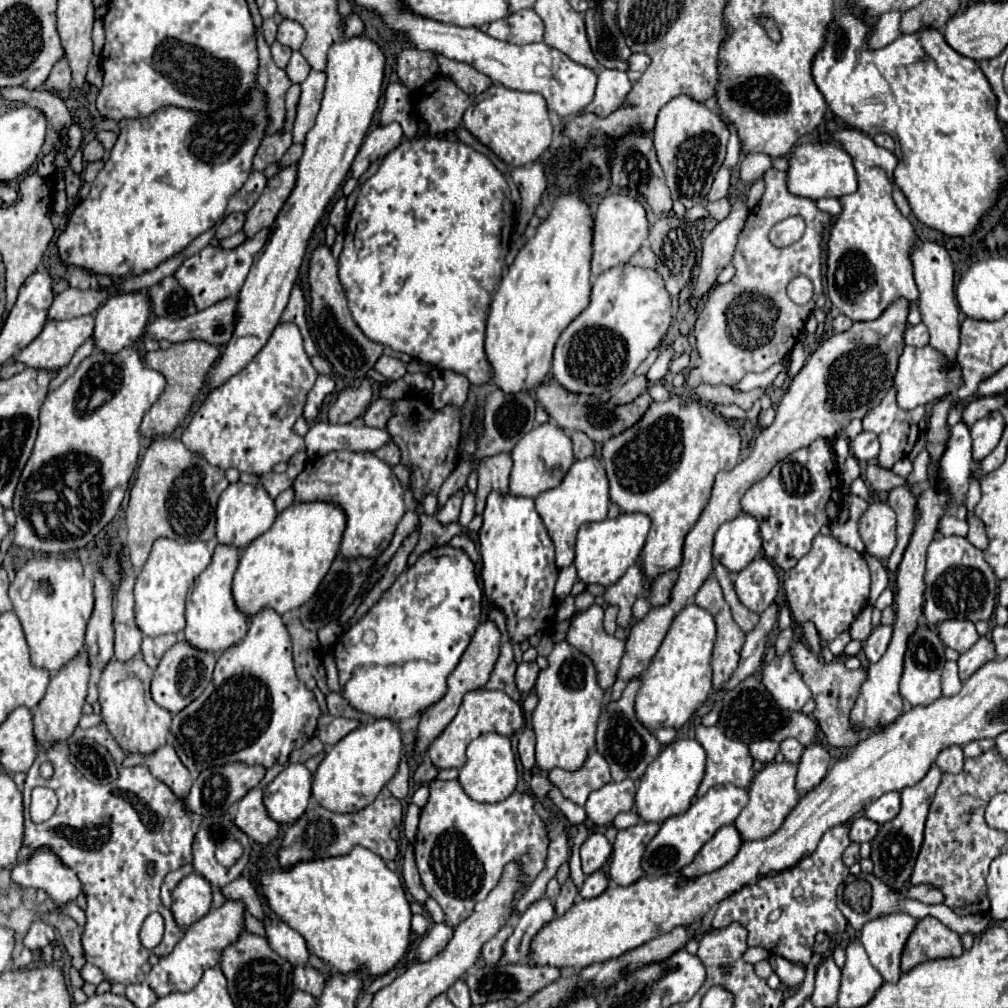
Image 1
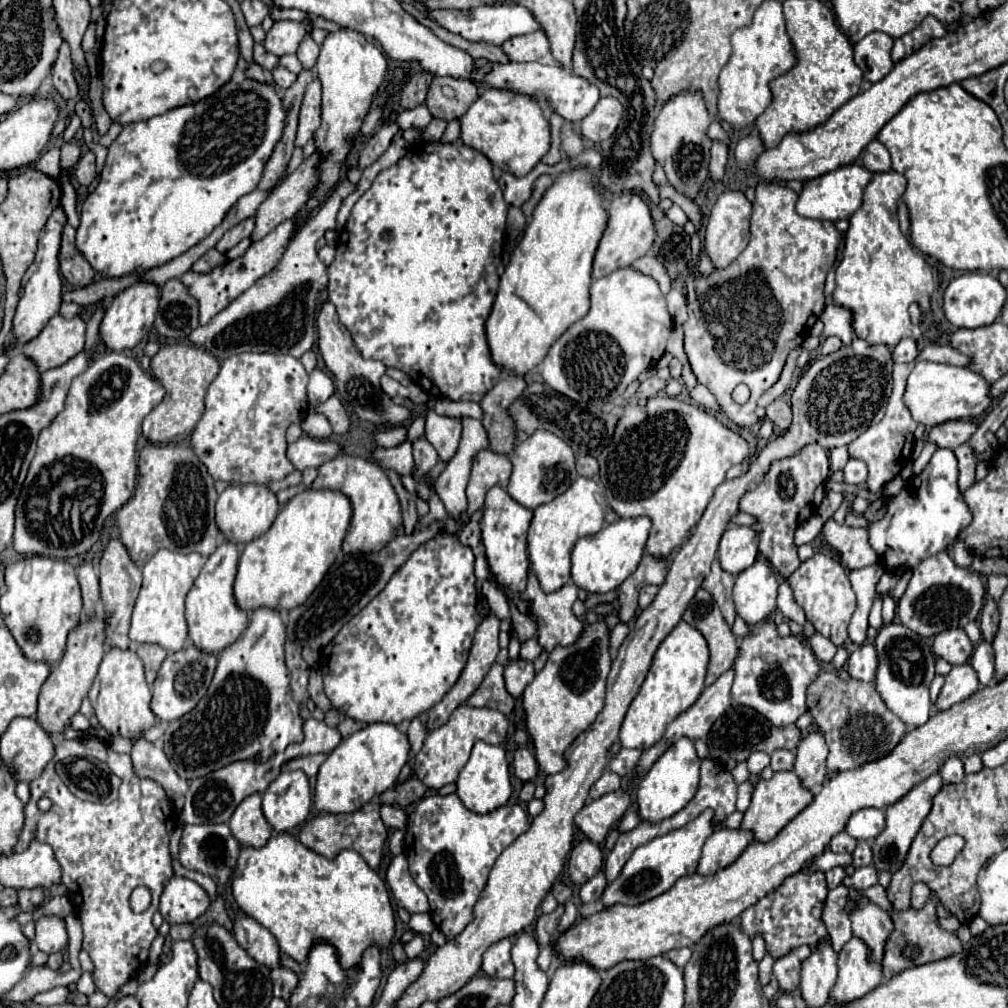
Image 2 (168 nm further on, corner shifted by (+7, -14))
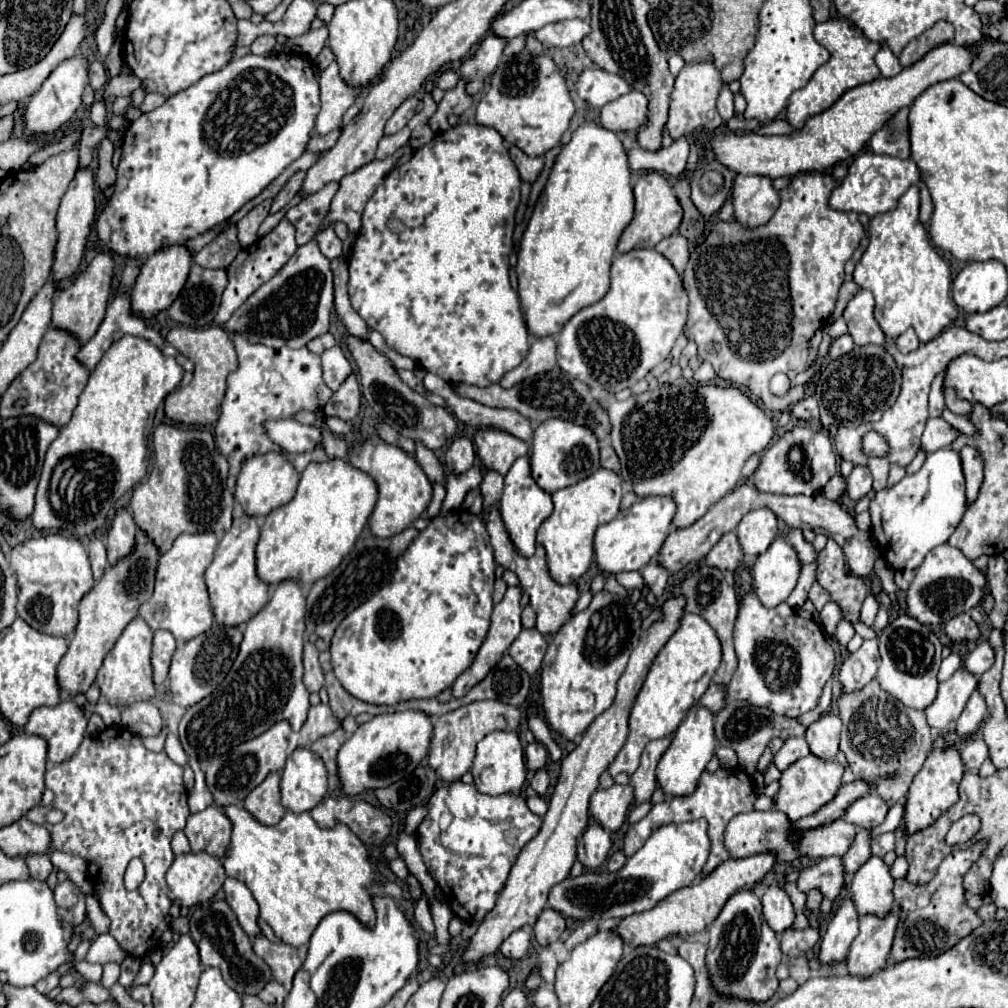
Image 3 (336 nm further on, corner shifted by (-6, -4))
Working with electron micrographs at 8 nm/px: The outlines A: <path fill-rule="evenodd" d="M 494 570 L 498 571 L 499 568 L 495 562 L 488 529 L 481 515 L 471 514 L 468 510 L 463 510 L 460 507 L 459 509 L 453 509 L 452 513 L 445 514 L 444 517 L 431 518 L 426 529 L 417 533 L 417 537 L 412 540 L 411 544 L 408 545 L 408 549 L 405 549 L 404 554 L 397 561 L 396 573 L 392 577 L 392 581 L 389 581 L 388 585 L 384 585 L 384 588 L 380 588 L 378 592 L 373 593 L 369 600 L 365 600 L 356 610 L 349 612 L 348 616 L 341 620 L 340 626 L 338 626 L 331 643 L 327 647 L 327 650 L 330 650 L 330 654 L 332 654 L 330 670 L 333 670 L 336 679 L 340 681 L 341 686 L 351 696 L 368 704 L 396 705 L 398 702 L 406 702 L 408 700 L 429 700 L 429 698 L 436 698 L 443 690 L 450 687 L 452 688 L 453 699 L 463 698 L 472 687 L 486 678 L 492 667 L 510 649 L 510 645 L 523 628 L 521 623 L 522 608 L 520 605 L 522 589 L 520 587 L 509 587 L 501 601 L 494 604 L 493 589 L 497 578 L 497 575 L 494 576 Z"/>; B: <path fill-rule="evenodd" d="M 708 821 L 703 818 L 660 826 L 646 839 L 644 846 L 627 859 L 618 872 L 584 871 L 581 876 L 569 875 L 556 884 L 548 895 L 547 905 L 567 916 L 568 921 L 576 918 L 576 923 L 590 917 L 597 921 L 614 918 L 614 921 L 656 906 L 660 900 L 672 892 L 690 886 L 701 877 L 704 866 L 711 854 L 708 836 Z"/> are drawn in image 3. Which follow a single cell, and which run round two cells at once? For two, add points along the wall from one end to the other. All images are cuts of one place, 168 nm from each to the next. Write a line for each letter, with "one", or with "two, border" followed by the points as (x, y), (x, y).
A: two, border (494, 604), (485, 638), (470, 665), (451, 686)
B: one

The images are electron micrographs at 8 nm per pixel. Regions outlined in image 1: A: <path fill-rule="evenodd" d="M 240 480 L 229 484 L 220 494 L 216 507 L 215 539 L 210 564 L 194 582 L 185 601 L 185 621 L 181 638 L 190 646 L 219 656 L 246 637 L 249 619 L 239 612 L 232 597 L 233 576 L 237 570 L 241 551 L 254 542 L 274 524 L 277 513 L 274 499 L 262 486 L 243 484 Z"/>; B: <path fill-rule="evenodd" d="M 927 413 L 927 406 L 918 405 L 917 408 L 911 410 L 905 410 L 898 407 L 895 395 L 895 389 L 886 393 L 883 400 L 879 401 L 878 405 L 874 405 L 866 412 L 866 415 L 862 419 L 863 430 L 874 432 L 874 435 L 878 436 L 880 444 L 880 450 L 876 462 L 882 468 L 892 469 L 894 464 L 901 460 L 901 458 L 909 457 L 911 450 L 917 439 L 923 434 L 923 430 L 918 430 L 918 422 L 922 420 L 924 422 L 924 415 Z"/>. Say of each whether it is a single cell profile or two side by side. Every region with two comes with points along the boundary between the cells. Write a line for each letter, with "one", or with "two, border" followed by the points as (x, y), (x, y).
A: two, border (215, 544), (233, 545), (240, 551)
B: one

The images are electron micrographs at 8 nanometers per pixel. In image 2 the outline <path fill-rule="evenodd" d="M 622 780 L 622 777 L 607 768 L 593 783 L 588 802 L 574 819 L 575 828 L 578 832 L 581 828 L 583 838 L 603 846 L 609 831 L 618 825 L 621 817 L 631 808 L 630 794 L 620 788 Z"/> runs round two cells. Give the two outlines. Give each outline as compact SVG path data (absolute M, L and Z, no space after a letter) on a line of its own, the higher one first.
M605 769L601 777L591 786L589 799L595 800L603 796L603 794L619 790L622 786L622 780L623 778L612 772L611 769Z
M623 789L603 794L595 800L589 799L577 812L574 819L575 828L583 832L583 838L603 846L609 831L618 825L621 817L631 808L630 794Z

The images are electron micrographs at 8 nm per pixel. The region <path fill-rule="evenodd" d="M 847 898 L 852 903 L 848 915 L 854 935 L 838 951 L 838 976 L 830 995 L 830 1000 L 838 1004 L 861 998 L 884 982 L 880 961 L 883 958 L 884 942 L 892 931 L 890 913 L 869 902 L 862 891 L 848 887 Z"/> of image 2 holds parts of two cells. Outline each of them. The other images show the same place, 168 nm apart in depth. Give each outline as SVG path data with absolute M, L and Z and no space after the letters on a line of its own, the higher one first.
M848 887L847 898L852 903L852 910L848 915L854 936L871 947L871 959L881 961L884 942L892 931L890 913L869 902L863 892L854 887Z
M853 935L838 951L838 976L830 1000L838 1004L851 1002L884 980L880 961L871 959L871 947Z

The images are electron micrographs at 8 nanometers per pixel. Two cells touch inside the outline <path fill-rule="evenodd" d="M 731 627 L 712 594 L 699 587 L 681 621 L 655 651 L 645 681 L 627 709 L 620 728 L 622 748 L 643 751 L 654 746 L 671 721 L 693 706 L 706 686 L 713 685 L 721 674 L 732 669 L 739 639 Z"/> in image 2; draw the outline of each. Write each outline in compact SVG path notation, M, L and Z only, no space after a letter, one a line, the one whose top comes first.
M699 587L689 606L687 606L682 620L687 622L689 626L693 626L693 628L699 630L705 637L705 641L707 641L710 650L710 660L705 674L705 685L713 685L721 674L732 669L738 651L739 639L737 639L731 631L732 625L726 622L712 594L707 592L705 588Z
M681 619L655 651L645 681L627 709L620 728L622 748L643 751L659 742L671 721L693 706L703 692L709 660L703 634Z

